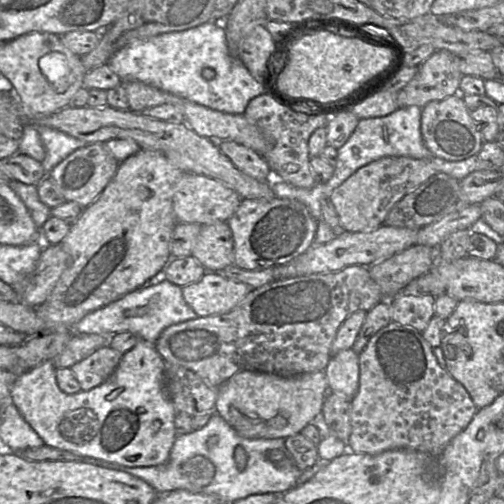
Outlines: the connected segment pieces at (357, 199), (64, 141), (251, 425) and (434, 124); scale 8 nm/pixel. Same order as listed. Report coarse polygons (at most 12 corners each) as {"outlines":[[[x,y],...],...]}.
{"outlines":[[[383,157],[330,195],[345,231],[385,223],[439,173],[426,159]],[[56,129],[39,131],[47,175],[84,141]],[[242,370],[214,413],[244,438],[286,439],[320,420],[324,371]],[[460,93],[422,108],[421,134],[447,161],[485,143]]]}

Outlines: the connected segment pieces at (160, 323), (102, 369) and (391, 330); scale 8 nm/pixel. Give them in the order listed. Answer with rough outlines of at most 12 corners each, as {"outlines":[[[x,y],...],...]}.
{"outlines":[[[158,277],[88,313],[78,334],[128,331],[154,346],[197,317],[182,287]],[[105,345],[71,366],[81,390],[105,382],[122,355]],[[422,332],[359,354],[348,451],[438,457],[478,411]]]}

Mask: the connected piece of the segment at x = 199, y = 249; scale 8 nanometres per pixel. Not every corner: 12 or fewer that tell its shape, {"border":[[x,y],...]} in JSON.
{"border":[[228,223],[203,225],[191,256],[207,272],[234,265]]}

